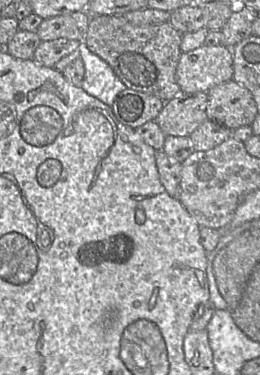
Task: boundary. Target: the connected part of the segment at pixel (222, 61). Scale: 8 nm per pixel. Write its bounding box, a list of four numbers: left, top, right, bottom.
[176,45,233,93]

